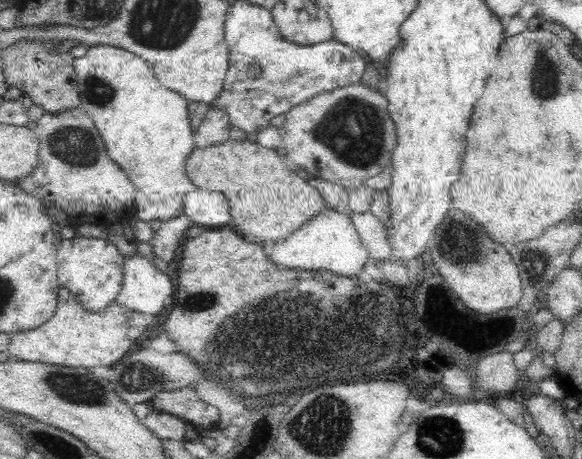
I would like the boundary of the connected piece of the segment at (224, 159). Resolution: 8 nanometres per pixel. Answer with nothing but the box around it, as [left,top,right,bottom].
[185,138,330,242]

